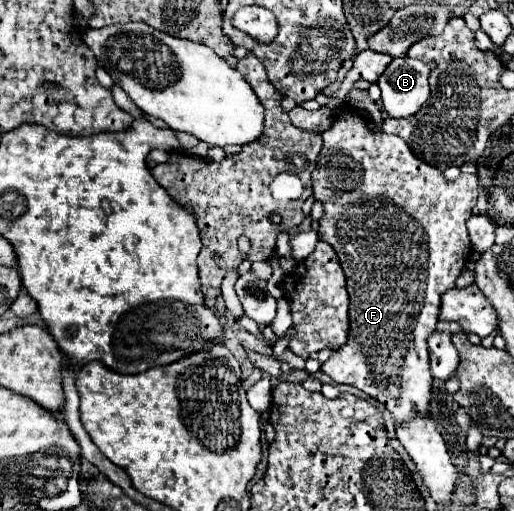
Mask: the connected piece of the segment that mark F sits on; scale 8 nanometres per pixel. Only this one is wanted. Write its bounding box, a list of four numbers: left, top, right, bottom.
[313,107,477,421]

